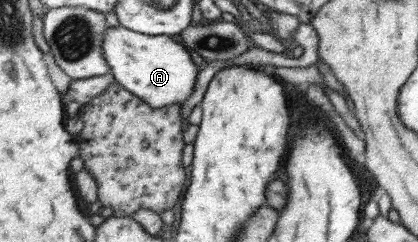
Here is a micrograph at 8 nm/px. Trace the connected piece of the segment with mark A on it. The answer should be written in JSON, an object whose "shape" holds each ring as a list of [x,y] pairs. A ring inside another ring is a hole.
{"shape":[[[120,25],[105,27],[101,52],[113,81],[154,109],[172,104],[180,106],[191,94],[199,70],[192,62],[190,53],[171,36],[149,36]]]}

